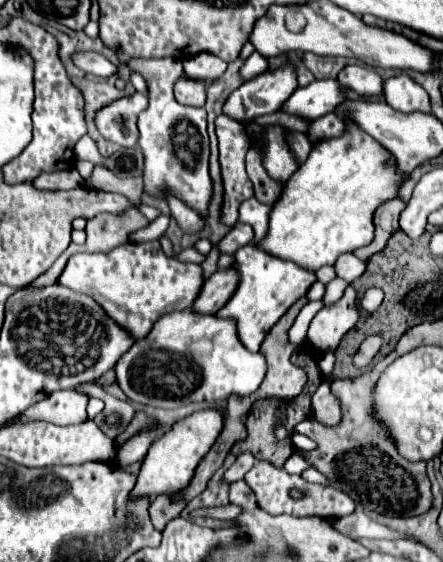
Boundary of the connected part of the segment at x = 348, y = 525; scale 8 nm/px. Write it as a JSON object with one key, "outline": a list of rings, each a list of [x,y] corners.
{"outline":[[[357,508],[355,514],[351,516],[343,516],[339,520],[335,520],[333,528],[353,540],[361,540],[361,538],[407,538],[405,534],[397,534],[393,530],[389,530],[387,526],[371,520],[369,516],[363,514],[361,508]]]}

